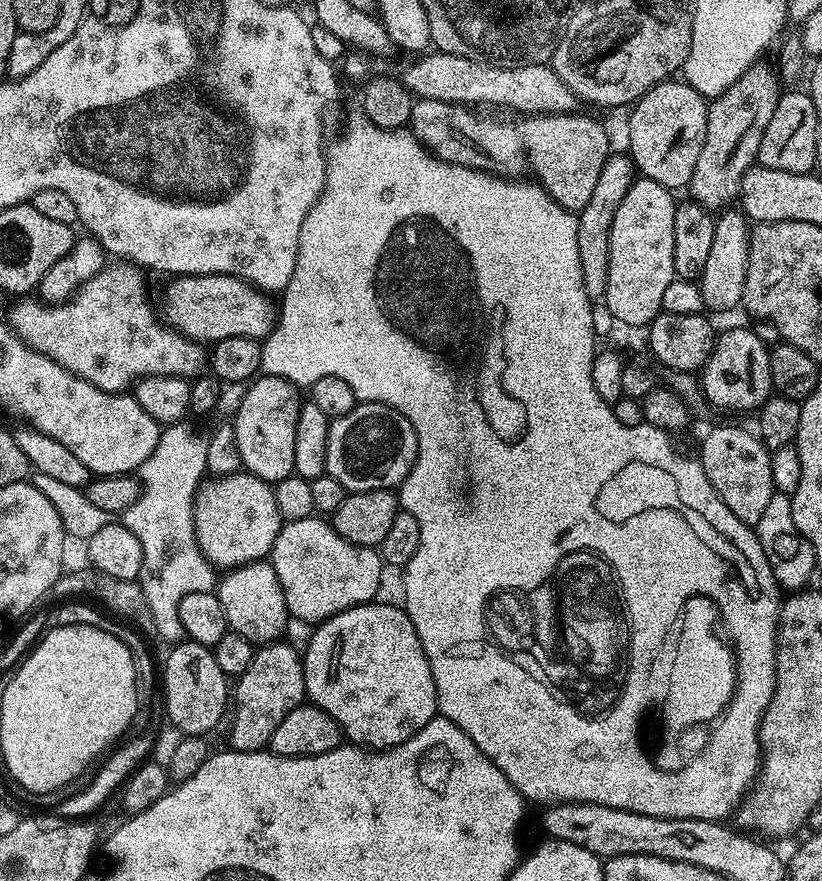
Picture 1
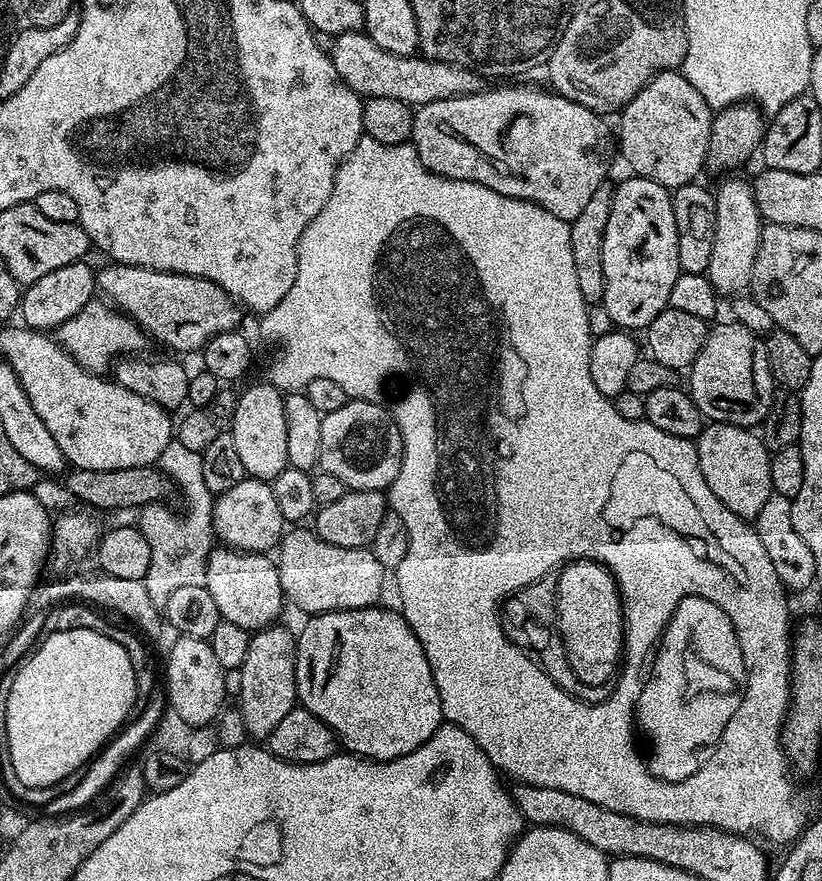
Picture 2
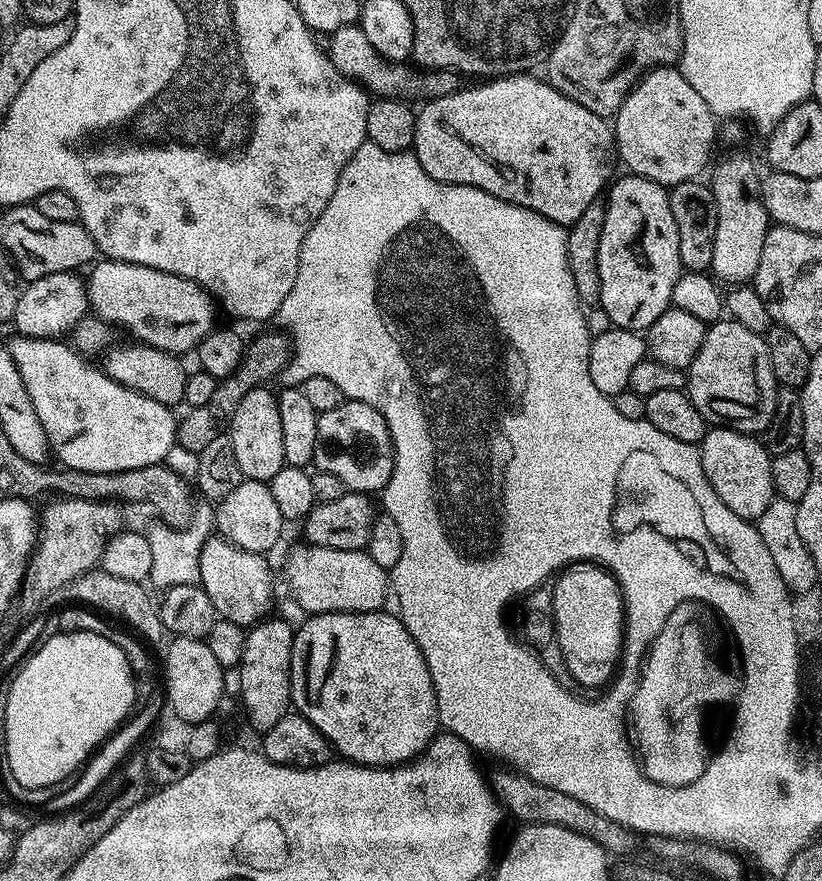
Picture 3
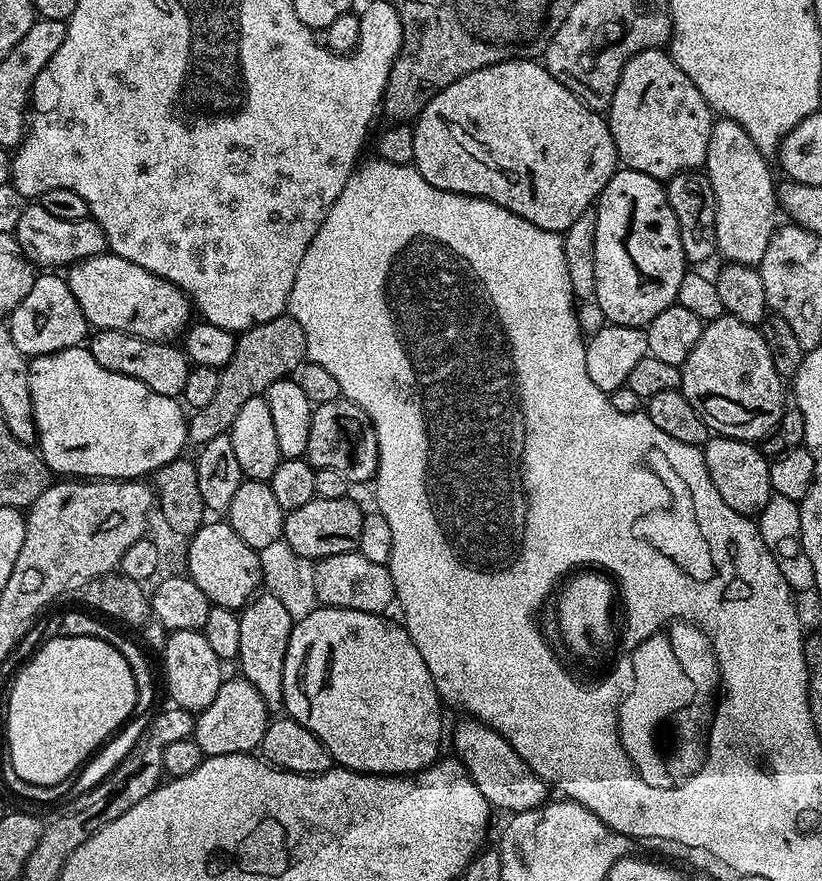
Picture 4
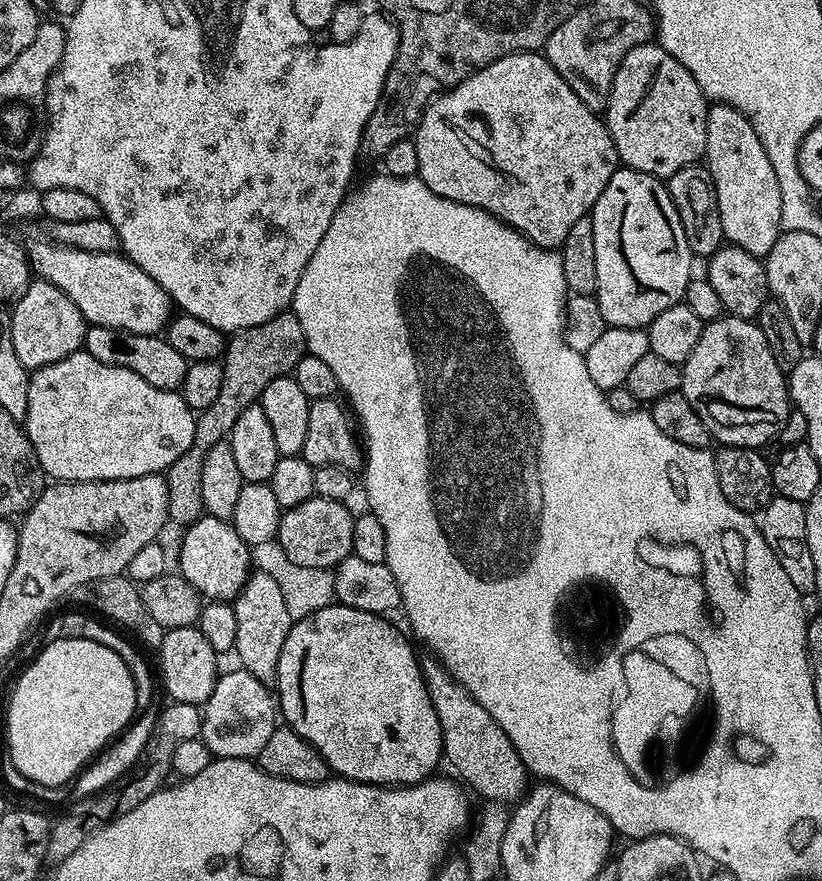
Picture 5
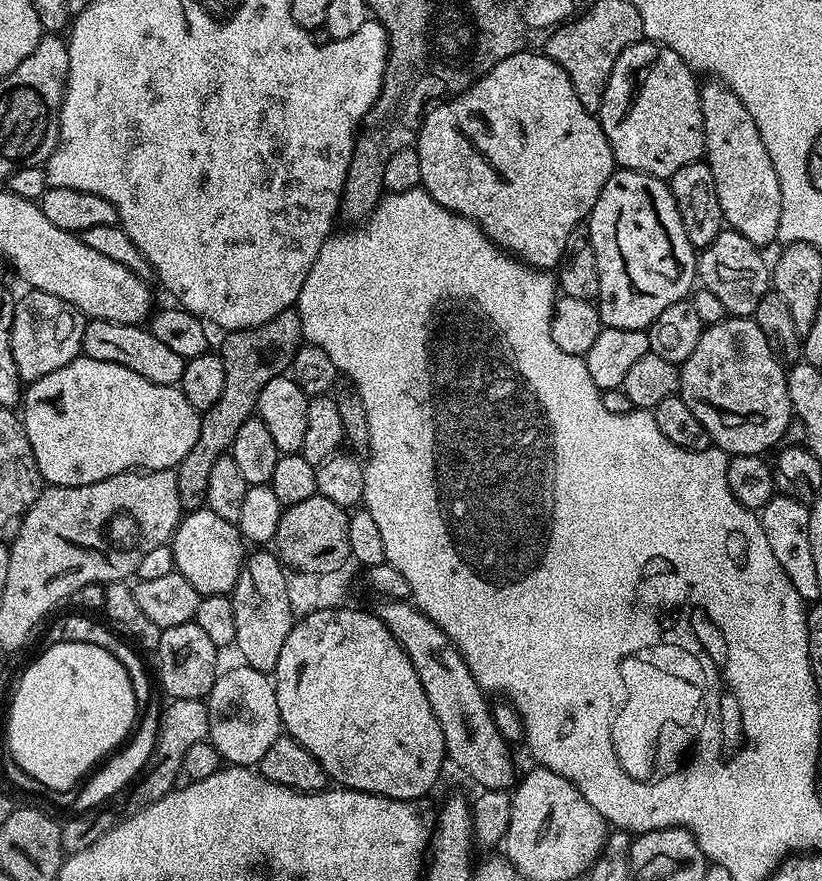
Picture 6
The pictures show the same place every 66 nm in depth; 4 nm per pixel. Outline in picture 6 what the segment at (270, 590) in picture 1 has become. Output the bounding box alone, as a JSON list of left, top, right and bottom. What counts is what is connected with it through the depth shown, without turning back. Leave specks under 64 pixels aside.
[170,506,246,596]

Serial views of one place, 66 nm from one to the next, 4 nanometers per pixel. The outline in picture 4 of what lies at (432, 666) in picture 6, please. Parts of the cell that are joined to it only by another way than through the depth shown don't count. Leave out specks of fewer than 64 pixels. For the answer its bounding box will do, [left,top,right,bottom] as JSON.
[450,718,550,814]

